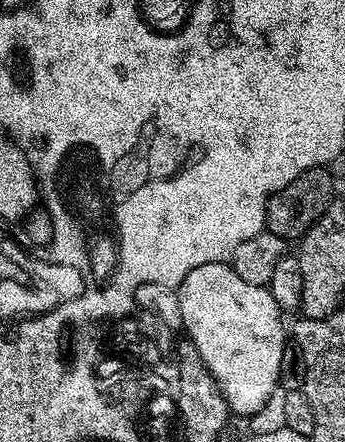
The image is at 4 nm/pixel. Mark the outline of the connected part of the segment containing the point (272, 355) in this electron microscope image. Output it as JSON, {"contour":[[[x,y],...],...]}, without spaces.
{"contour":[[[228,262],[199,265],[183,277],[176,288],[179,297],[179,313],[184,334],[199,349],[199,357],[203,357],[203,365],[217,382],[230,412],[234,416],[250,417],[263,408],[271,393],[281,381],[281,362],[283,349],[287,342],[287,327],[281,324],[283,312],[268,286],[251,285],[251,281],[243,281],[239,273],[233,271]]]}

